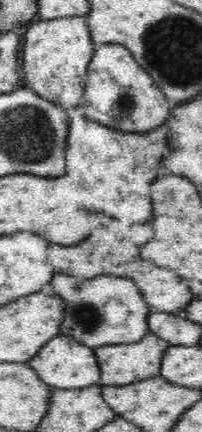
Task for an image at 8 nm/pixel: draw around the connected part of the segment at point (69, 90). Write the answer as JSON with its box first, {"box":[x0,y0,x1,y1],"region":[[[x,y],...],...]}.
{"box":[23,16,95,112],"region":[[[66,16],[55,20],[36,19],[28,24],[23,43],[23,72],[28,89],[41,98],[71,112],[82,104],[88,64],[95,43],[84,16]]]}

